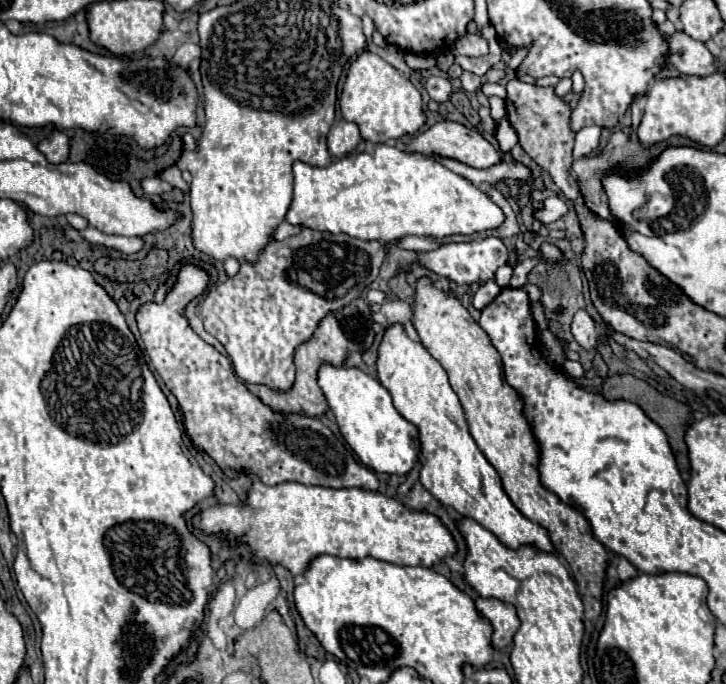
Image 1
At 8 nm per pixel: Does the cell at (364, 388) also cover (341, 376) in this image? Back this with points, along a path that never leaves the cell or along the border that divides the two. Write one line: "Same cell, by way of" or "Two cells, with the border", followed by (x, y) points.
Same cell, by way of (353, 384)

